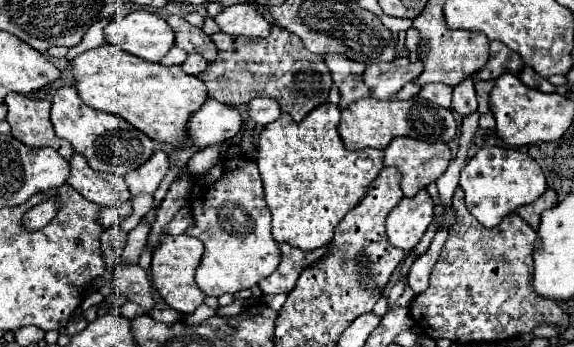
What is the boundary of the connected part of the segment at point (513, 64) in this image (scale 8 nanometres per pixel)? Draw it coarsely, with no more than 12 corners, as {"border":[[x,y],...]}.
{"border":[[490,41],[490,57],[476,79],[518,73],[522,59],[498,41]]}

